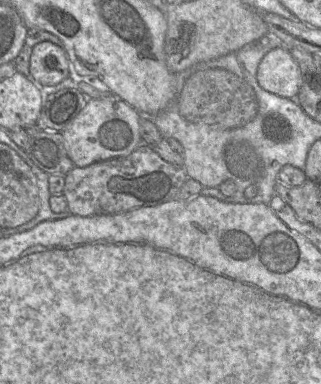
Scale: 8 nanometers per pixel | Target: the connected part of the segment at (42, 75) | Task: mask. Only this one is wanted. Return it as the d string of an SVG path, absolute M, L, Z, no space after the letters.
M42 41L34 46L30 58L30 74L41 85L57 85L69 73L70 60L63 47L50 41Z

